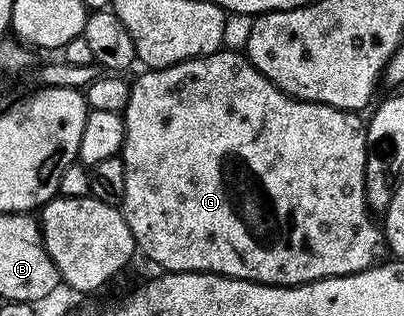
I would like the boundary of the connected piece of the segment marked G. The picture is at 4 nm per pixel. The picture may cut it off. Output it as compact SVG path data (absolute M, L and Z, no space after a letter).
M228 49L204 59L188 59L170 67L142 72L137 80L132 80L127 109L123 112L125 140L119 158L127 173L127 190L123 192L119 210L127 221L127 229L131 229L137 251L158 263L162 272L204 271L232 279L250 279L252 283L268 283L270 287L296 287L299 283L314 283L317 279L330 279L336 275L354 275L378 262L377 254L383 251L383 231L378 224L377 227L373 224L374 216L365 200L366 120L358 112L291 97L263 77L248 57Z

